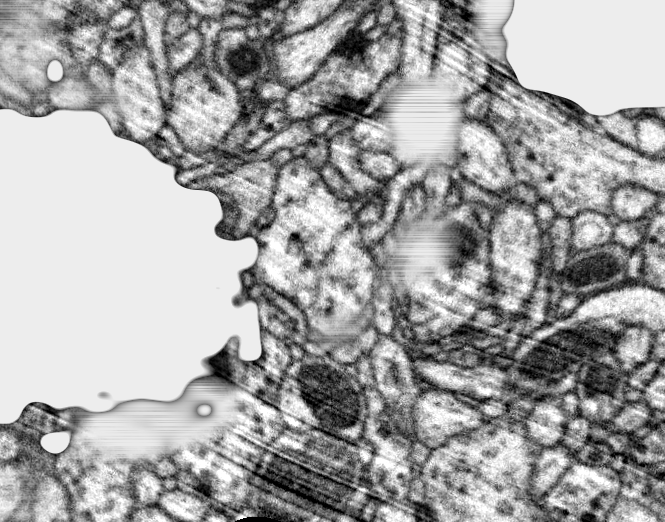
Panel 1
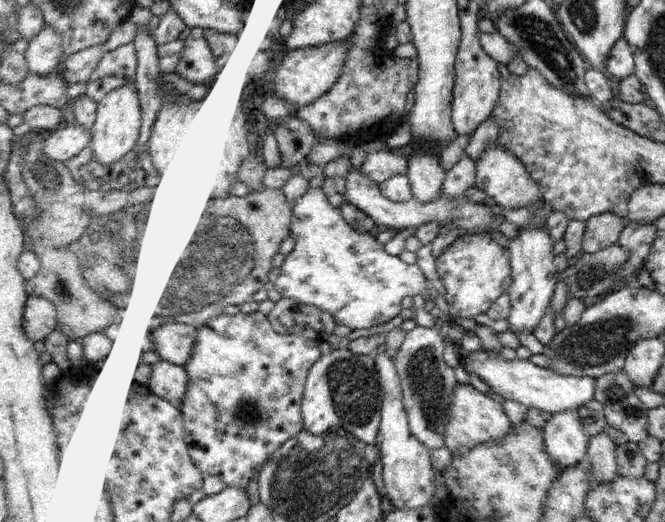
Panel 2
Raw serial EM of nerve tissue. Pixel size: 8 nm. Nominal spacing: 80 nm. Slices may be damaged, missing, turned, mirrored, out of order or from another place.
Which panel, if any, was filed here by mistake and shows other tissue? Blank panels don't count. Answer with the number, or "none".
none

